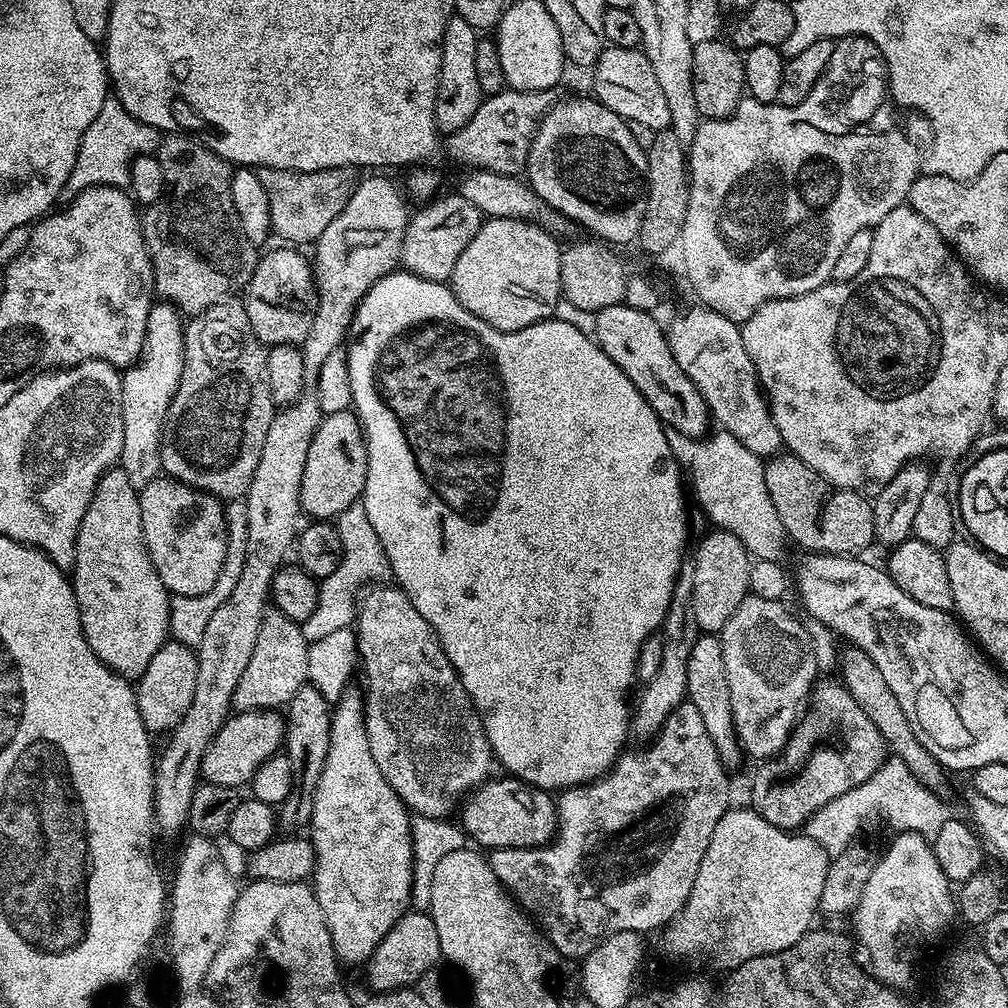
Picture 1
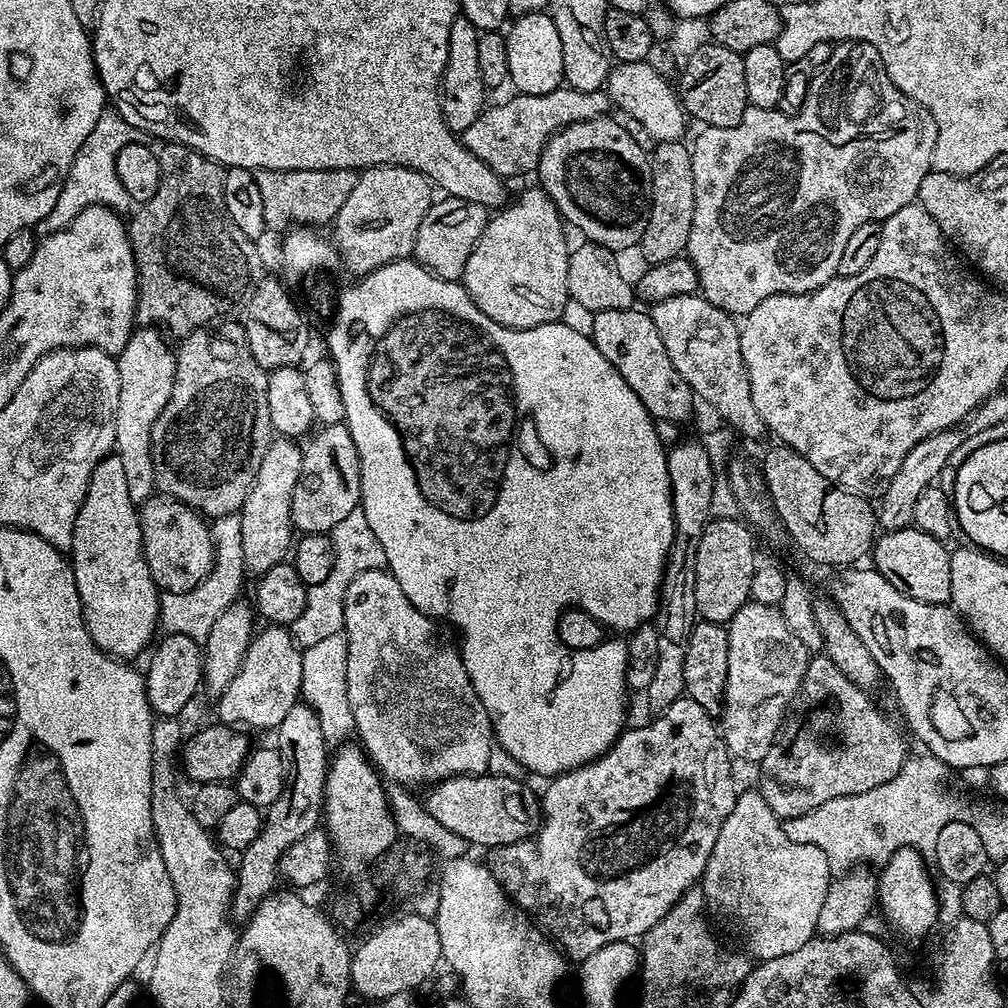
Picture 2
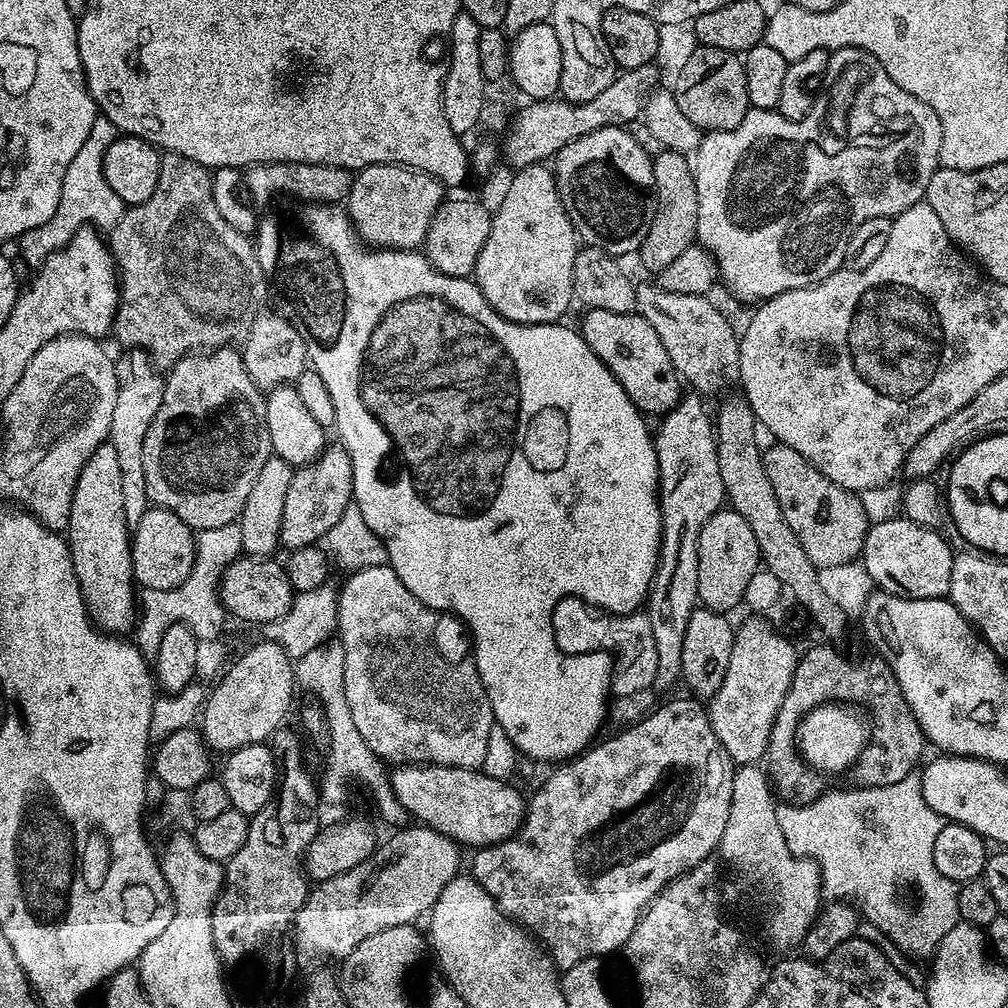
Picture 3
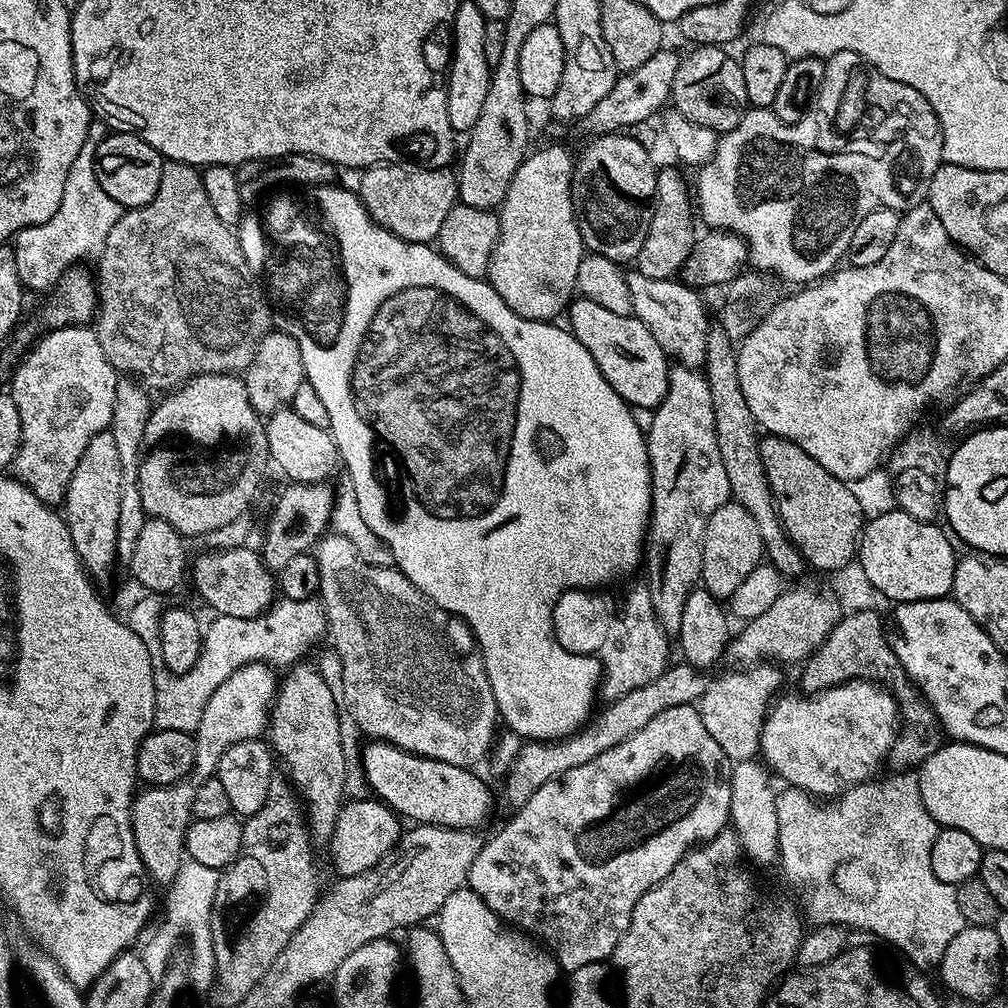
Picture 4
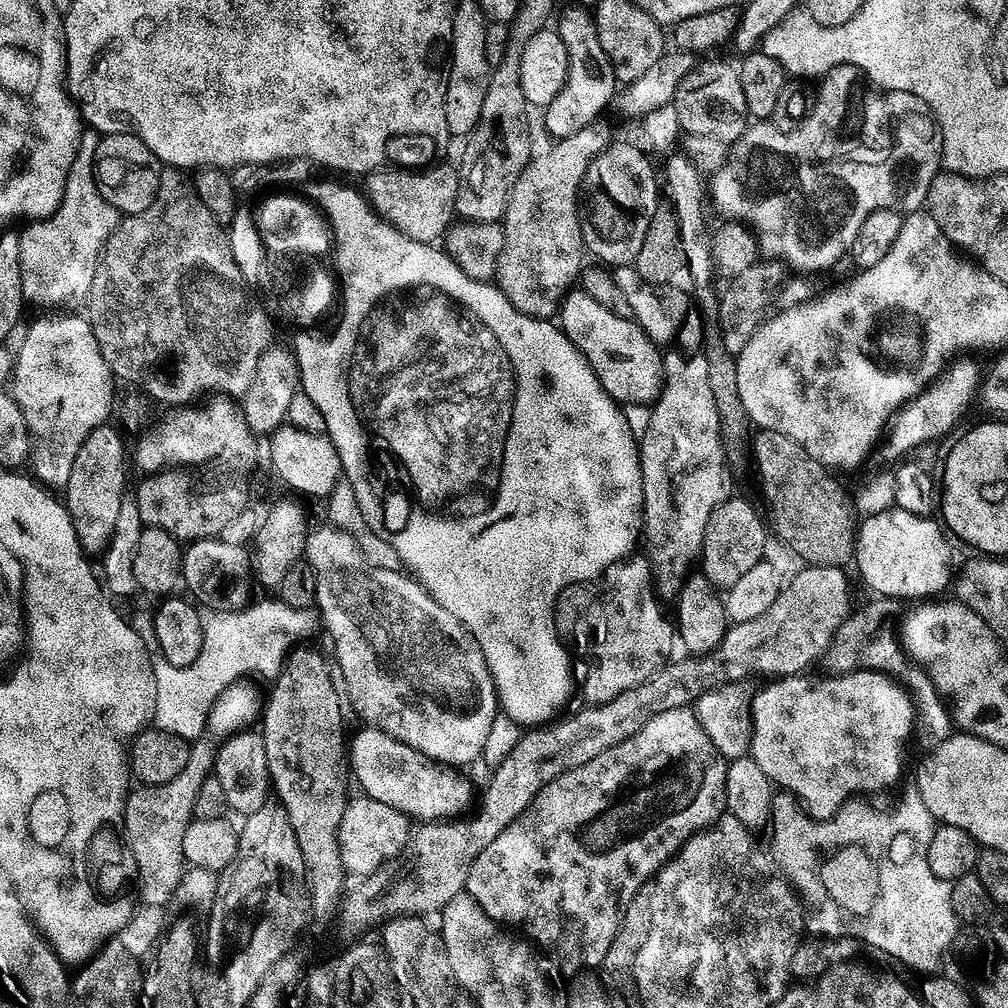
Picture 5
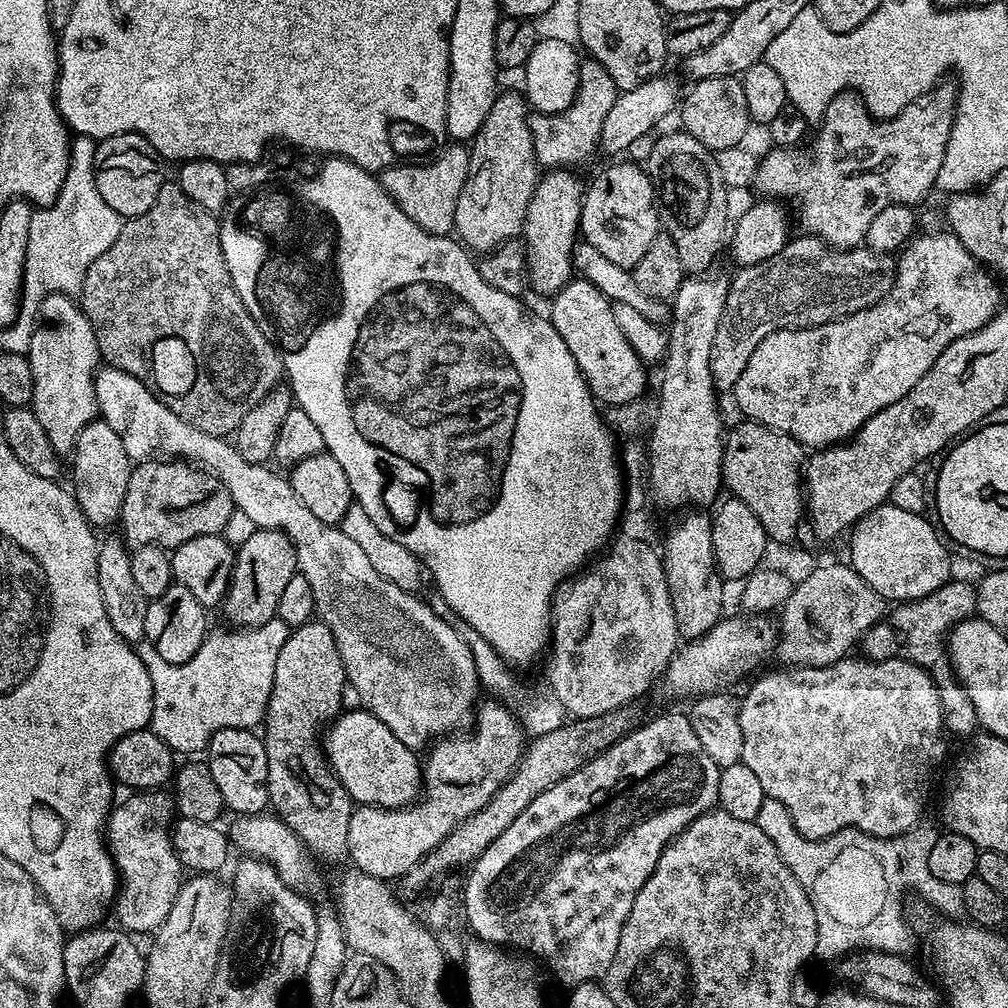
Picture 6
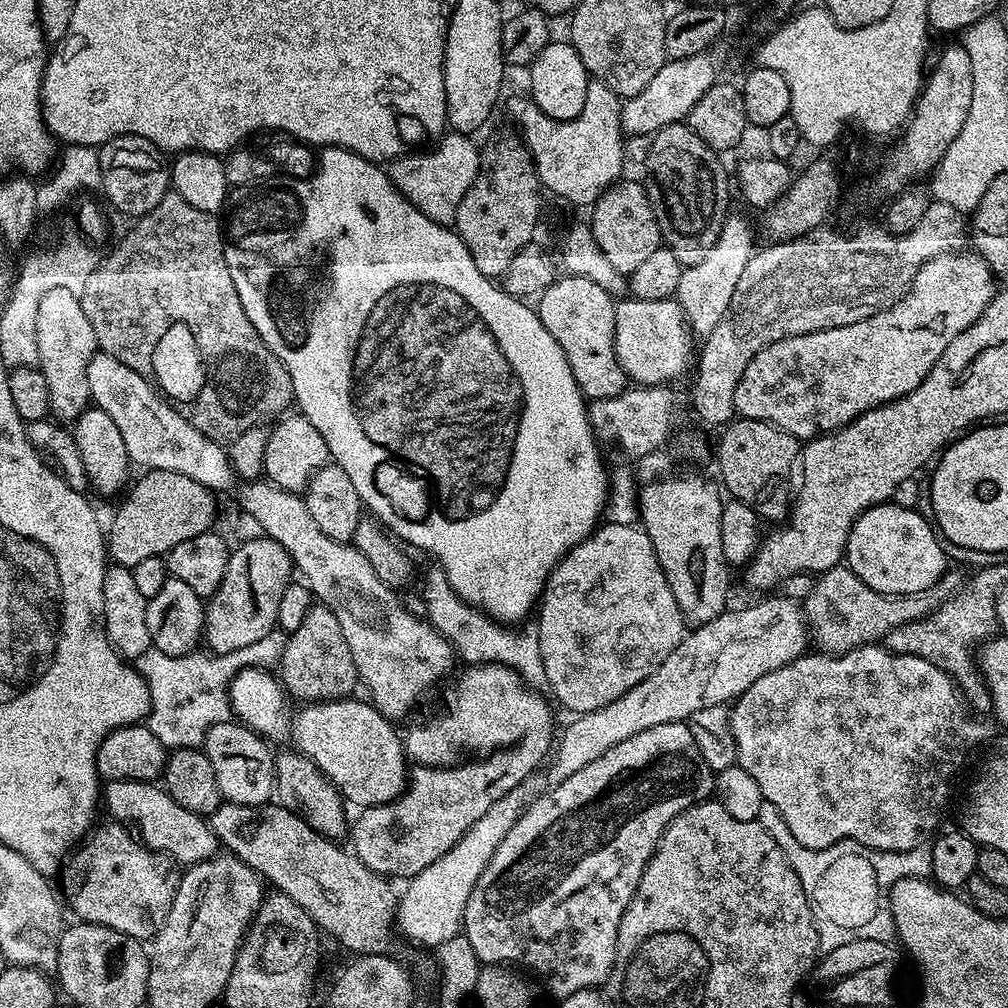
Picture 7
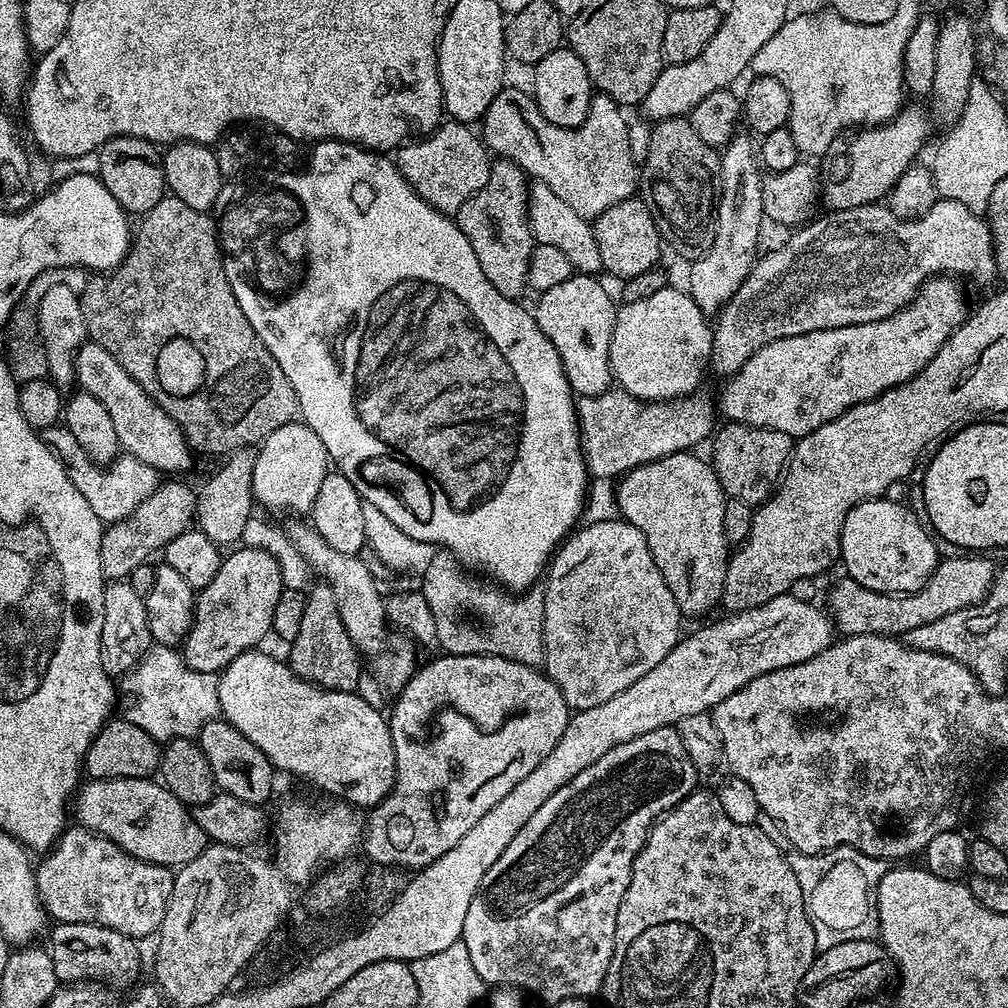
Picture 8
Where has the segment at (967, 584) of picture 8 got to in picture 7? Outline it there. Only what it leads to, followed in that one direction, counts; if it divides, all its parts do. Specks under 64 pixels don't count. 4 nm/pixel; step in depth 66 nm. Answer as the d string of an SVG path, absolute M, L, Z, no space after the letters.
M837 566L831 568L829 572L819 573L815 577L815 584L808 596L802 600L802 611L808 625L810 640L813 645L817 644L819 651L824 654L840 656L843 652L849 652L855 648L860 648L863 644L875 644L883 641L884 636L898 626L906 622L914 622L918 618L926 618L942 602L950 599L954 593L959 592L962 587L962 579L953 570L945 571L938 583L930 586L926 590L918 590L914 594L902 594L901 596L887 596L862 582L852 573L852 569L847 566Z

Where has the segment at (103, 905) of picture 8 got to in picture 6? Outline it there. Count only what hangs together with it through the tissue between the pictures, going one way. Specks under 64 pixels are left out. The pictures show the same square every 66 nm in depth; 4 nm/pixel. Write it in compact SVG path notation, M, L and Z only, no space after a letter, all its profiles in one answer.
M140 790L135 794L128 794L132 796L126 797L121 804L119 801L119 803L113 807L108 818L106 847L112 854L112 861L116 863L116 871L118 873L118 891L114 901L114 916L116 912L117 918L120 919L120 921L118 921L119 927L132 934L137 934L136 932L148 932L147 934L155 933L156 929L162 926L162 922L166 922L166 914L170 914L170 906L174 906L174 902L180 893L180 886L186 879L186 869L178 858L175 845L172 844L172 833L170 831L174 824L174 800L169 793L168 796L166 793L167 791L164 790Z

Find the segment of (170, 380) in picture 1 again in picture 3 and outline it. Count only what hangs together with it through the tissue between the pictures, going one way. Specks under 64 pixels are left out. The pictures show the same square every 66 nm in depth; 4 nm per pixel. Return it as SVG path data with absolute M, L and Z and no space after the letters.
M124 350L119 354L120 360L118 356L115 361L118 402L114 405L114 418L110 421L107 443L112 444L118 454L118 467L122 473L122 508L126 510L126 522L134 526L142 522L142 514L146 514L150 507L146 494L146 469L142 466L142 442L146 442L146 430L150 430L150 422L154 422L158 406L162 406L165 377L152 363L147 352Z

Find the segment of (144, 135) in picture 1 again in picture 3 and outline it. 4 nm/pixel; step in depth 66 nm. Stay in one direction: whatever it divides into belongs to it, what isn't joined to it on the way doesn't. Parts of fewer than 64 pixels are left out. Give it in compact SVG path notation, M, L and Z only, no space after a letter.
M97 115L94 126L90 126L90 134L86 134L86 142L82 142L78 154L74 154L74 162L70 162L66 170L66 178L62 178L62 194L58 198L54 218L50 218L50 222L42 222L42 226L34 226L34 230L26 230L18 237L19 259L28 266L39 266L49 254L65 248L78 229L95 226L100 230L110 230L122 218L126 205L104 177L104 155L117 135L118 129L104 115Z

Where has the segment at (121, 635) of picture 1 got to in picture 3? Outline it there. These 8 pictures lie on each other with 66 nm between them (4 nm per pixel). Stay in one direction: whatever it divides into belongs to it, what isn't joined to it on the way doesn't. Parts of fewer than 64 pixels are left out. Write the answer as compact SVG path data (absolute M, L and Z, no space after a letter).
M102 443L82 466L78 482L74 486L74 498L70 502L70 522L66 529L68 548L72 551L74 574L84 595L84 604L95 627L109 634L128 634L138 619L138 585L132 572L132 538L126 522L126 510L122 508L122 473L118 467L118 454L110 443Z

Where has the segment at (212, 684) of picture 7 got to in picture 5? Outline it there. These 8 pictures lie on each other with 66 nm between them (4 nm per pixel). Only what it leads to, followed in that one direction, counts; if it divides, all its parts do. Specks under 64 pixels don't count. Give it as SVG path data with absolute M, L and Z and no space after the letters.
M278 598L262 600L251 606L228 611L199 607L202 649L190 666L167 667L160 648L148 649L151 665L154 666L157 691L153 720L155 727L190 742L198 740L207 731L209 713L221 694L216 692L216 688L188 688L188 684L196 684L196 680L188 680L188 676L184 676L186 672L226 672L228 658L228 682L232 686L243 681L243 676L261 676L265 682L271 682L282 670L285 656L301 642L307 641L304 639L318 628L318 612L315 607L291 608Z

